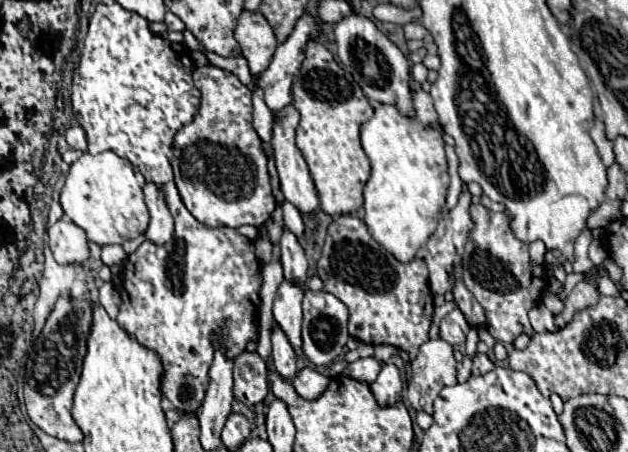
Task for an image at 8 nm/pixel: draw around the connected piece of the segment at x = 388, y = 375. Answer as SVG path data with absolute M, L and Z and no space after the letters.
M383 364L377 380L371 384L371 392L381 406L391 406L401 398L401 374L395 364Z

